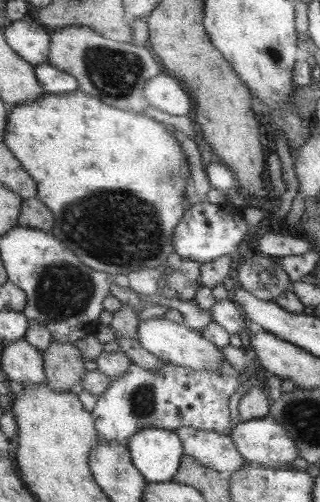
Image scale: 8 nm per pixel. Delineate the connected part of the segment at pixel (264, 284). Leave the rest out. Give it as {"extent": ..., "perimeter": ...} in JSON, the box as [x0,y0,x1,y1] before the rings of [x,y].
{"extent":[235,254,292,301],"perimeter":[[[257,254],[240,265],[235,273],[239,283],[260,301],[273,301],[292,289],[289,273],[267,255]]]}

